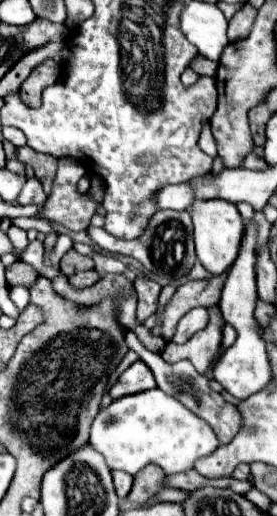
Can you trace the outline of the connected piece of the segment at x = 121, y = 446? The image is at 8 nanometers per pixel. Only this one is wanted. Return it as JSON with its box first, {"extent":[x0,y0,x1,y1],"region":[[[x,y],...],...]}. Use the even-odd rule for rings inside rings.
{"extent":[89,387,219,475],"region":[[[159,387],[111,401],[111,405],[95,417],[89,443],[95,451],[105,455],[111,469],[121,469],[131,475],[149,463],[159,465],[165,475],[183,473],[193,469],[197,459],[211,455],[219,447],[213,429]]]}

